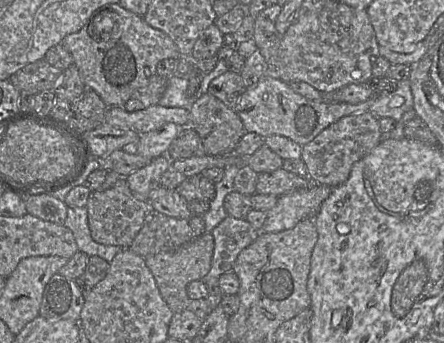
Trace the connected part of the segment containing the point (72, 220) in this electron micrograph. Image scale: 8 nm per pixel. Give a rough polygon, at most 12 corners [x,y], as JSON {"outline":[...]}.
{"outline":[[68,207],[63,224],[78,250],[111,262],[123,248],[91,236],[86,207]]}

